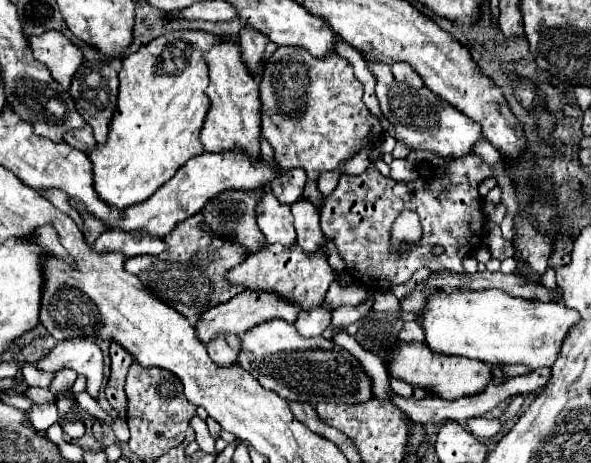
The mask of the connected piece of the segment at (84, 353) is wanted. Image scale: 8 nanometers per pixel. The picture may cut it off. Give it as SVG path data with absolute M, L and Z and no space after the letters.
M76 337L60 341L50 353L36 361L38 371L56 373L60 369L74 369L88 379L88 393L96 399L102 383L102 351L92 337Z

